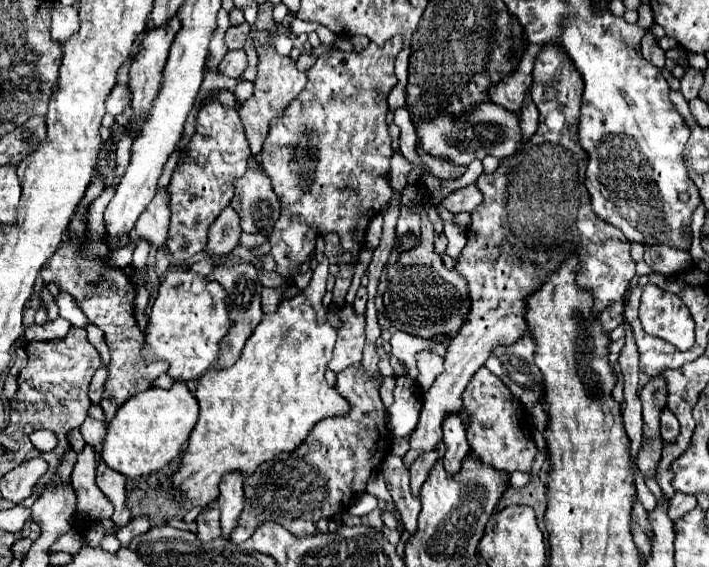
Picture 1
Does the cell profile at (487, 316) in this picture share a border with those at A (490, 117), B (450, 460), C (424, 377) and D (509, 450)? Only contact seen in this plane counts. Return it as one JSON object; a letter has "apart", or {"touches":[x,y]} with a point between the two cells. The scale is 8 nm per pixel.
{"A":{"touches":[512,154]},"B":{"touches":[443,424]},"C":{"touches":[436,377]},"D":{"touches":[468,385]}}

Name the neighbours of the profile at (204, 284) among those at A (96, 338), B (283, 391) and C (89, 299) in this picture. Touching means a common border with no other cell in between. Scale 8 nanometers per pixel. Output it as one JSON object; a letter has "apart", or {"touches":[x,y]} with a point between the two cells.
{"A":"apart","B":{"touches":[206,371]},"C":{"touches":[150,362]}}

